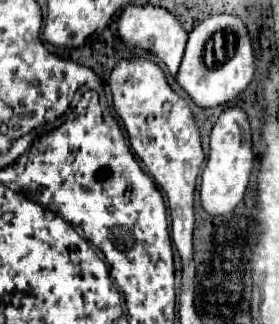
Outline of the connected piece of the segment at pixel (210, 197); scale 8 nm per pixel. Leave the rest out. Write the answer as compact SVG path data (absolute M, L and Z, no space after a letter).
M233 104L221 112L213 130L211 130L211 144L209 144L209 158L205 170L201 174L201 204L203 208L217 216L231 212L241 200L249 184L249 176L253 170L253 142L251 142L251 126L247 114L241 106Z

